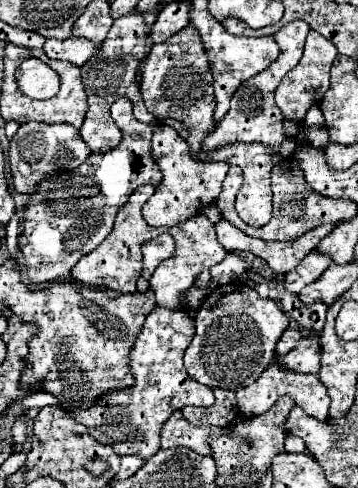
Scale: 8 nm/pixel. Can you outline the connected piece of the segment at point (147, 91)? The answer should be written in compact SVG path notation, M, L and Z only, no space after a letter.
M191 25L169 37L165 43L151 47L145 73L141 73L139 89L149 113L153 113L157 121L171 125L189 143L191 153L201 159L201 153L197 153L197 149L201 147L201 137L215 125L213 77L209 73L209 61L205 57L201 37Z

